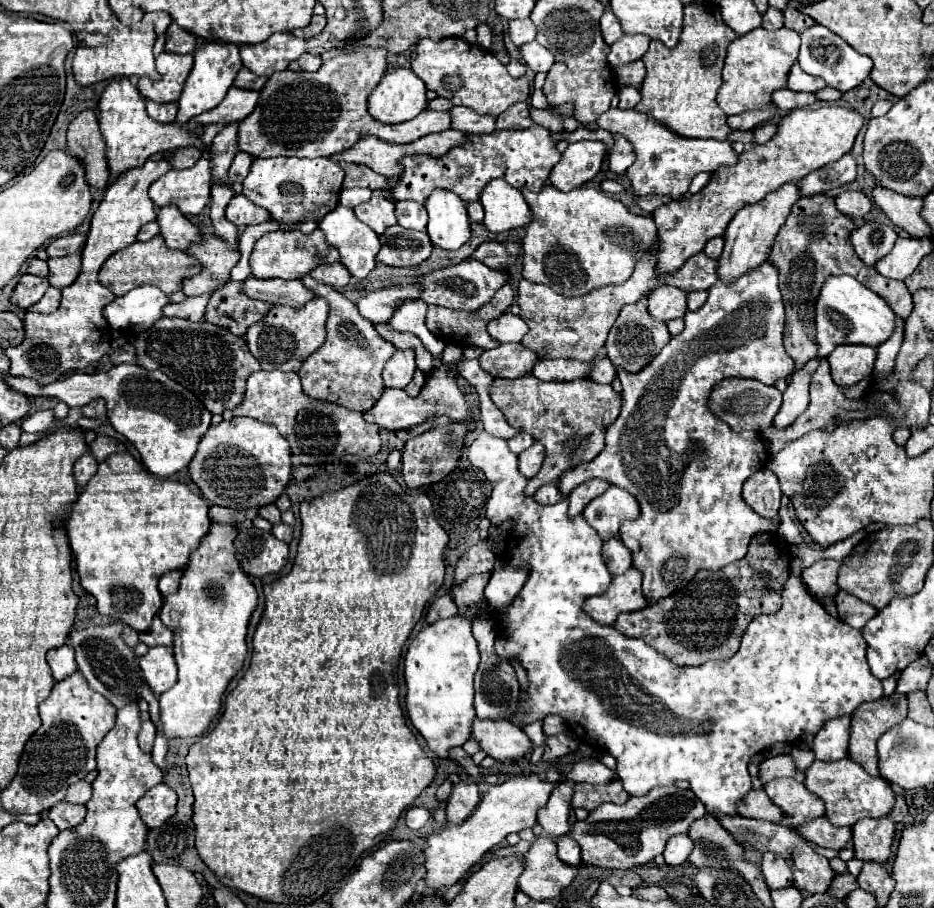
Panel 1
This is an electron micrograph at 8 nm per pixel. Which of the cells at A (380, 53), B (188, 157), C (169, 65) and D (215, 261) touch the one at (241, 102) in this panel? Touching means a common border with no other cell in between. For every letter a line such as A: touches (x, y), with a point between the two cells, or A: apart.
A: touches (253, 108)
B: apart
C: apart
D: apart

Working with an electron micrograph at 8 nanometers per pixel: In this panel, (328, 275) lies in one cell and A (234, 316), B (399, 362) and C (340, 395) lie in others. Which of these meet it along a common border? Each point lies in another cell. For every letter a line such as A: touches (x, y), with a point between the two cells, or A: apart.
A: apart
B: apart
C: touches (322, 282)

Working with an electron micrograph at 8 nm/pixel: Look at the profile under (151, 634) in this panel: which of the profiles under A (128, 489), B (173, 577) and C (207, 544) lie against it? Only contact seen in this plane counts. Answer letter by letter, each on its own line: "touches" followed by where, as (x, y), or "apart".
A: touches (150, 625)
B: apart
C: touches (168, 628)

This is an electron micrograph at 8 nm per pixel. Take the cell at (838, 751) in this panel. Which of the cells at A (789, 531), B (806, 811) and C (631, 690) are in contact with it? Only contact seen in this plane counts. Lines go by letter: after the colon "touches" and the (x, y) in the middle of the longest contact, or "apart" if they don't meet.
A: apart
B: apart
C: touches (832, 718)

